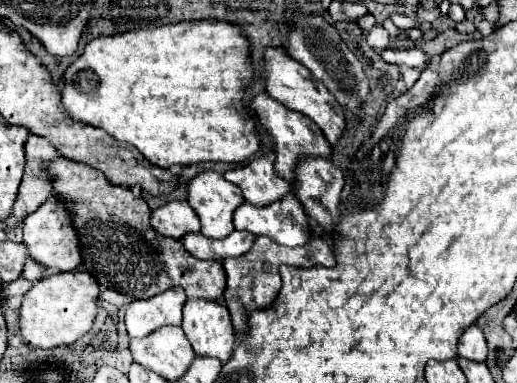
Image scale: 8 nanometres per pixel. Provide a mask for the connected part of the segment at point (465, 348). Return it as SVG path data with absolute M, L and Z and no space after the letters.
M470 325L458 341L458 355L472 361L484 361L486 353L488 353L488 347L486 347L482 329L478 325Z

